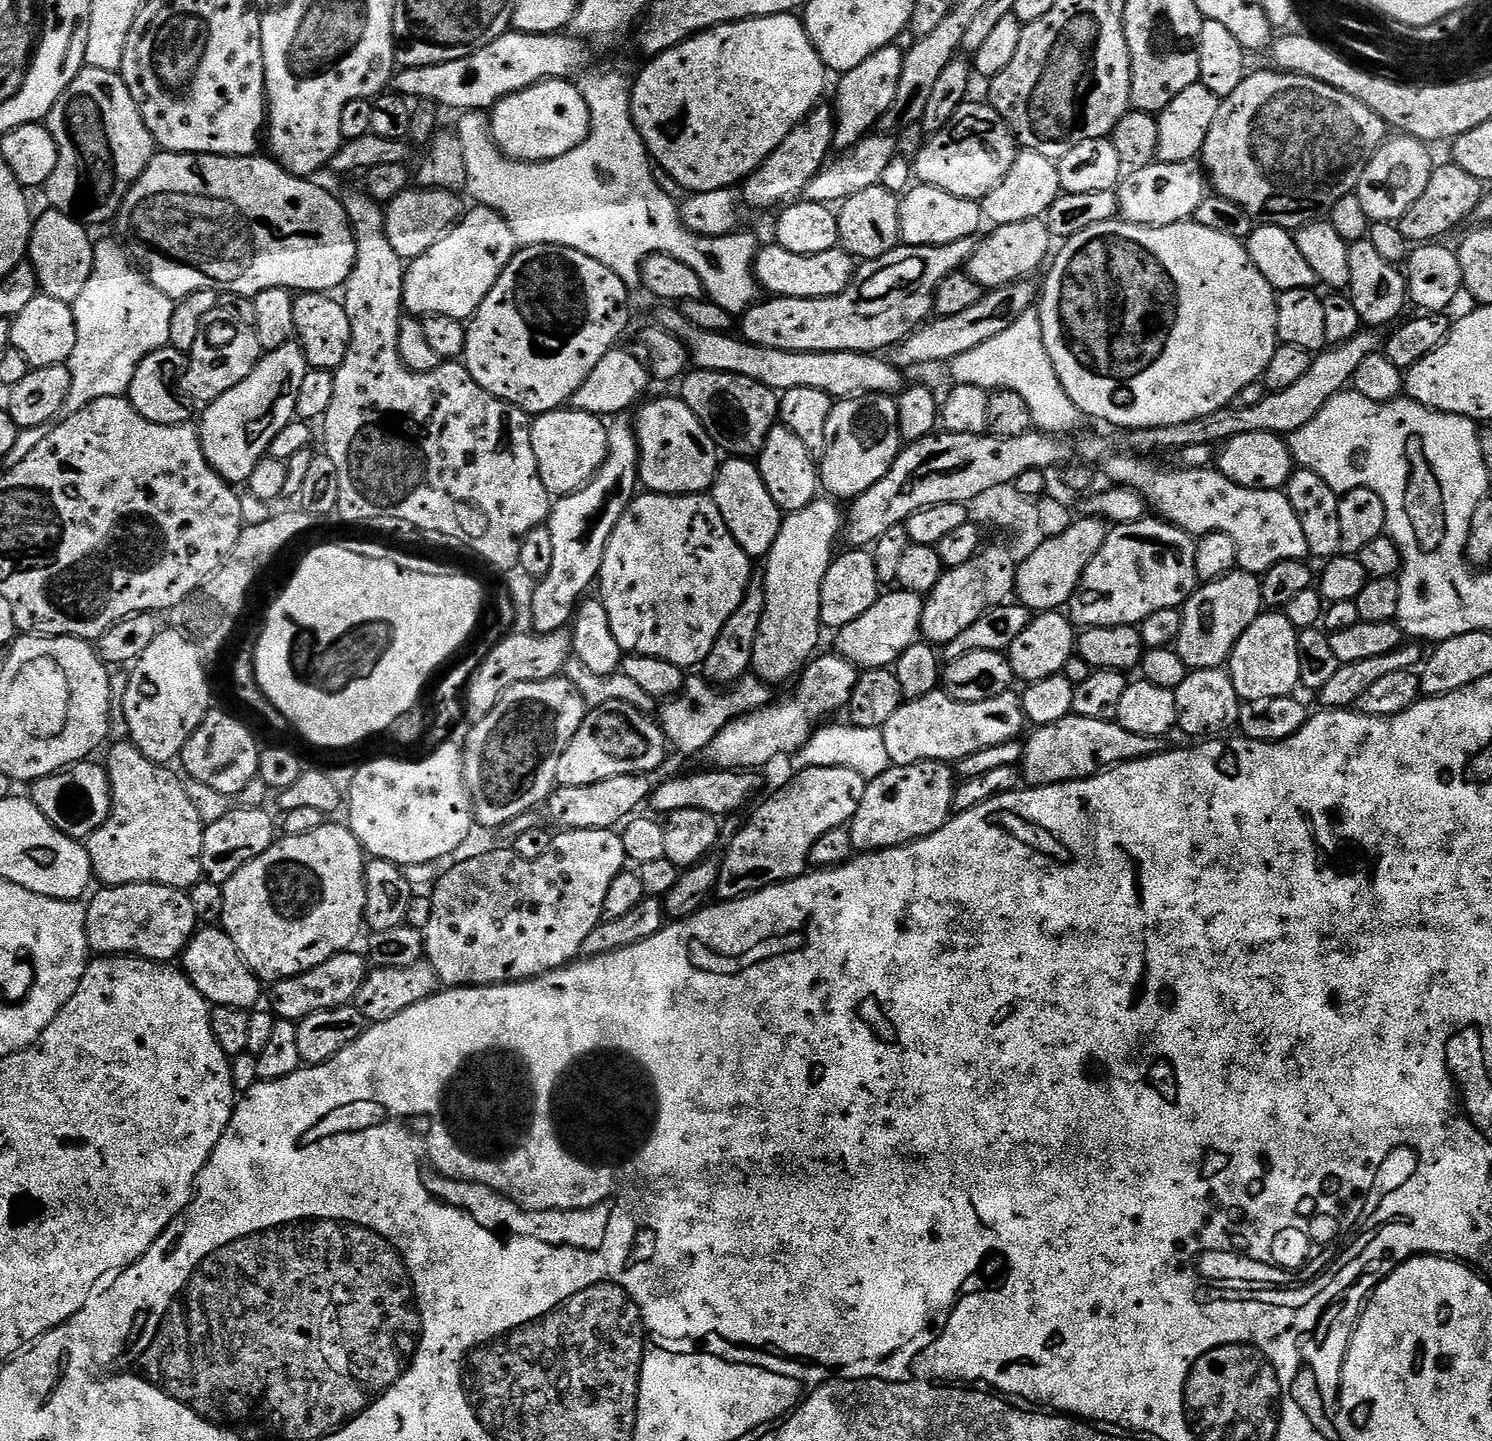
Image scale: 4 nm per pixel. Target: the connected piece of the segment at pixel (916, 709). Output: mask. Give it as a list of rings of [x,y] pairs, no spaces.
[[[937,690],[926,694],[926,698],[905,700],[886,721],[882,730],[886,738],[886,754],[890,754],[893,765],[921,764],[923,760],[958,762],[970,754],[978,754],[978,750],[1002,746],[1017,739],[1021,735],[1019,732],[1026,728],[1026,721],[1020,696],[1014,693],[1015,691],[1009,690],[998,694],[998,698],[986,698],[986,702],[962,702],[943,690]]]

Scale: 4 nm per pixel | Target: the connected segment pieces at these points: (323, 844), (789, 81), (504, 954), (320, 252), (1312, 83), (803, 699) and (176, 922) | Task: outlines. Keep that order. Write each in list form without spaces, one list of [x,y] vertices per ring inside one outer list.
[[[326,822],[318,830],[310,830],[310,834],[277,839],[266,854],[246,862],[234,878],[222,885],[224,901],[220,924],[250,971],[261,981],[288,980],[291,976],[309,972],[314,966],[322,966],[322,962],[334,958],[339,952],[349,951],[355,945],[352,943],[360,928],[365,927],[366,853],[351,828],[340,824]]]
[[[778,14],[777,16],[763,16],[758,18],[755,22],[743,22],[740,20],[735,20],[733,24],[723,24],[717,28],[711,28],[705,32],[700,32],[696,36],[692,36],[688,40],[683,40],[678,46],[674,46],[670,50],[666,50],[661,55],[651,57],[648,65],[640,72],[640,77],[634,80],[634,119],[636,121],[636,128],[640,131],[640,137],[644,139],[644,145],[648,147],[648,154],[652,157],[653,161],[659,167],[664,168],[666,171],[672,175],[678,183],[684,187],[689,193],[695,194],[698,192],[709,192],[710,190],[718,190],[719,188],[730,188],[739,185],[741,182],[748,179],[753,172],[759,168],[760,163],[766,160],[772,151],[780,145],[781,142],[786,139],[790,134],[790,130],[794,130],[801,122],[811,114],[812,111],[821,103],[820,95],[824,92],[824,83],[830,79],[830,73],[827,68],[824,67],[822,58],[818,54],[816,47],[812,45],[812,40],[808,36],[808,32],[804,29],[804,21],[799,15],[796,14]]]
[[[610,828],[598,830],[560,830],[555,833],[550,842],[550,850],[542,854],[542,858],[522,858],[511,847],[496,848],[493,852],[484,852],[481,856],[472,856],[469,860],[460,860],[453,868],[448,868],[440,876],[436,889],[430,892],[432,909],[430,910],[430,922],[422,929],[424,933],[424,955],[438,970],[438,978],[441,985],[448,988],[470,988],[485,984],[510,984],[518,980],[532,980],[535,976],[545,976],[548,972],[554,972],[575,961],[580,956],[582,942],[590,930],[594,930],[604,919],[604,907],[606,906],[606,893],[614,883],[614,878],[625,871],[628,855],[622,846],[620,832]]]
[[[157,151],[146,170],[134,182],[132,189],[126,194],[126,198],[120,207],[120,215],[114,221],[119,239],[126,245],[129,253],[134,257],[135,263],[141,269],[146,270],[148,281],[162,294],[166,294],[172,301],[179,302],[196,291],[223,290],[234,296],[247,296],[255,298],[262,294],[262,290],[274,290],[275,288],[287,288],[293,293],[322,292],[332,294],[343,289],[345,282],[350,278],[354,270],[354,258],[356,257],[356,243],[352,227],[348,221],[348,215],[344,213],[343,203],[335,200],[330,193],[318,185],[312,184],[311,179],[302,176],[292,176],[286,169],[281,168],[275,160],[267,155],[253,154],[251,156],[201,156],[191,152],[166,152]]]
[[[1271,71],[1256,72],[1253,76],[1252,73],[1245,75],[1238,90],[1221,99],[1220,109],[1214,118],[1214,126],[1210,126],[1210,134],[1206,134],[1202,167],[1210,181],[1211,191],[1222,198],[1228,198],[1230,202],[1238,202],[1238,206],[1242,206],[1242,210],[1246,210],[1246,214],[1252,217],[1253,221],[1295,230],[1304,224],[1311,224],[1313,220],[1327,217],[1332,211],[1334,202],[1338,202],[1338,198],[1346,198],[1355,193],[1366,166],[1372,160],[1372,155],[1380,149],[1380,145],[1386,139],[1386,125],[1382,122],[1382,118],[1378,118],[1378,114],[1374,114],[1374,110],[1370,110],[1370,106],[1362,106],[1358,98],[1350,98],[1350,94],[1334,86],[1326,86],[1326,82],[1318,82],[1314,78],[1299,76],[1293,72]]]
[[[820,654],[808,661],[793,696],[777,704],[770,702],[728,723],[714,738],[714,742],[704,748],[703,759],[708,759],[712,763],[709,765],[716,770],[760,770],[763,764],[779,756],[791,757],[812,737],[814,729],[823,721],[820,719],[839,708],[840,711],[847,709],[854,694],[854,686],[860,677],[856,665],[839,654],[831,655]]]
[[[123,884],[99,890],[101,892],[86,904],[86,934],[93,953],[135,954],[146,960],[172,962],[198,931],[187,891],[161,884]]]

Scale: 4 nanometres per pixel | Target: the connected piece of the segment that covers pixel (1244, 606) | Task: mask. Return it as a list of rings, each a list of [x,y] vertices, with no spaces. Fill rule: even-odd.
[[[1237,570],[1220,580],[1201,583],[1192,597],[1182,605],[1182,630],[1174,647],[1188,669],[1227,665],[1228,655],[1234,650],[1238,638],[1246,634],[1248,627],[1261,616],[1265,607],[1260,582],[1259,575]]]

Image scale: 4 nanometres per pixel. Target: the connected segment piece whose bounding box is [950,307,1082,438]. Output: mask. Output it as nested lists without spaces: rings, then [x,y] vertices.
[[[1035,307],[1028,308],[1002,334],[994,334],[982,346],[974,346],[974,350],[966,350],[966,354],[958,354],[950,362],[952,380],[957,384],[982,386],[989,390],[1005,388],[1011,392],[1022,394],[1026,398],[1026,406],[1030,406],[1033,425],[1039,431],[1047,432],[1057,438],[1063,432],[1072,432],[1082,421],[1082,413],[1078,406],[1066,394],[1058,374],[1054,370],[1054,362],[1050,362],[1050,354],[1046,354],[1046,346],[1042,338],[1040,314]]]

